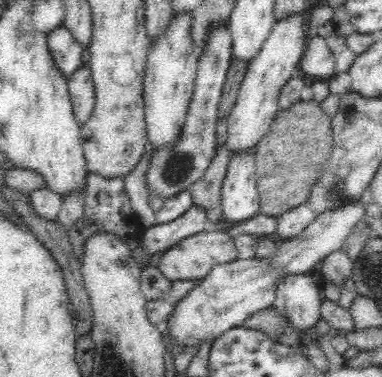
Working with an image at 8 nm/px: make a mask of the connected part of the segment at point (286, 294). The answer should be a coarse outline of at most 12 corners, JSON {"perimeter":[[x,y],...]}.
{"perimeter":[[276,279],[273,306],[300,331],[320,316],[322,283]]}

